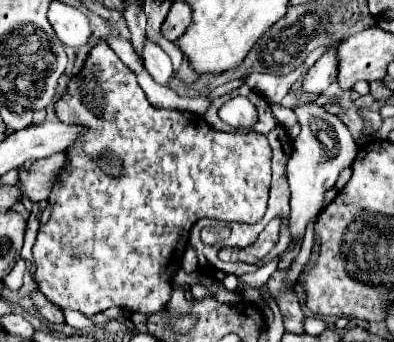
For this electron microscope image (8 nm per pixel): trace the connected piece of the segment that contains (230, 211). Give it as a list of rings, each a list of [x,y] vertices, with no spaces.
[[[98,41],[84,61],[84,67],[70,79],[66,93],[54,103],[54,111],[58,119],[66,125],[82,125],[84,133],[66,149],[66,165],[62,167],[58,181],[52,185],[48,195],[48,207],[40,215],[38,235],[32,247],[32,257],[36,263],[36,281],[38,289],[46,295],[48,301],[58,305],[60,309],[70,307],[80,311],[82,315],[96,315],[108,307],[128,307],[140,313],[158,313],[164,309],[166,301],[172,295],[172,275],[180,269],[184,245],[188,245],[188,233],[198,219],[218,219],[218,221],[236,221],[236,223],[258,223],[266,213],[270,183],[272,179],[271,159],[272,150],[268,147],[268,139],[254,131],[218,131],[210,127],[204,117],[188,111],[170,111],[170,109],[156,109],[148,103],[142,87],[136,81],[136,75],[118,59],[118,55],[104,43]]]

